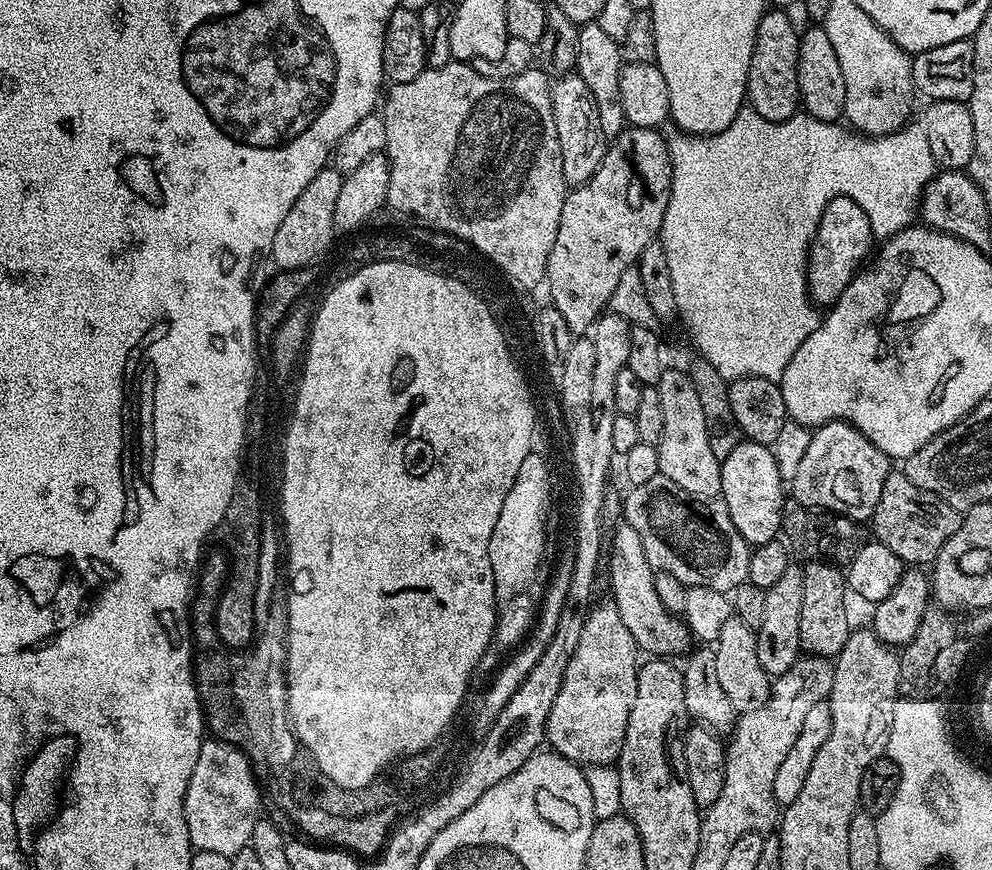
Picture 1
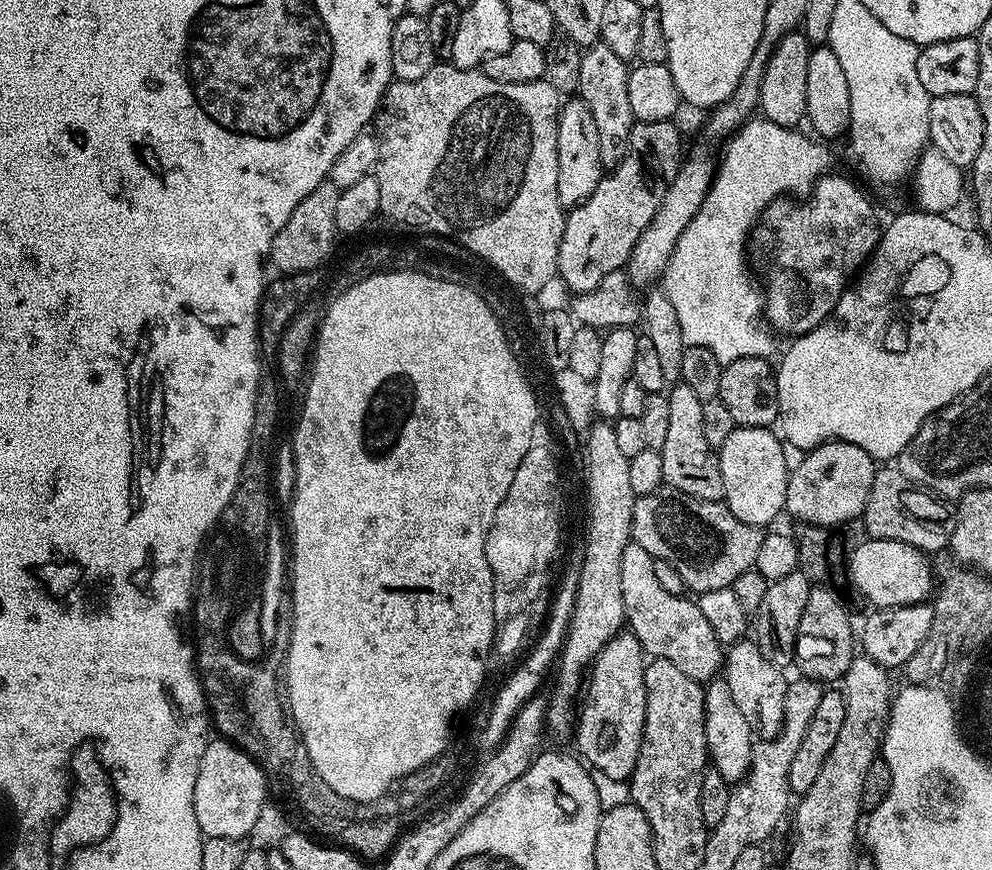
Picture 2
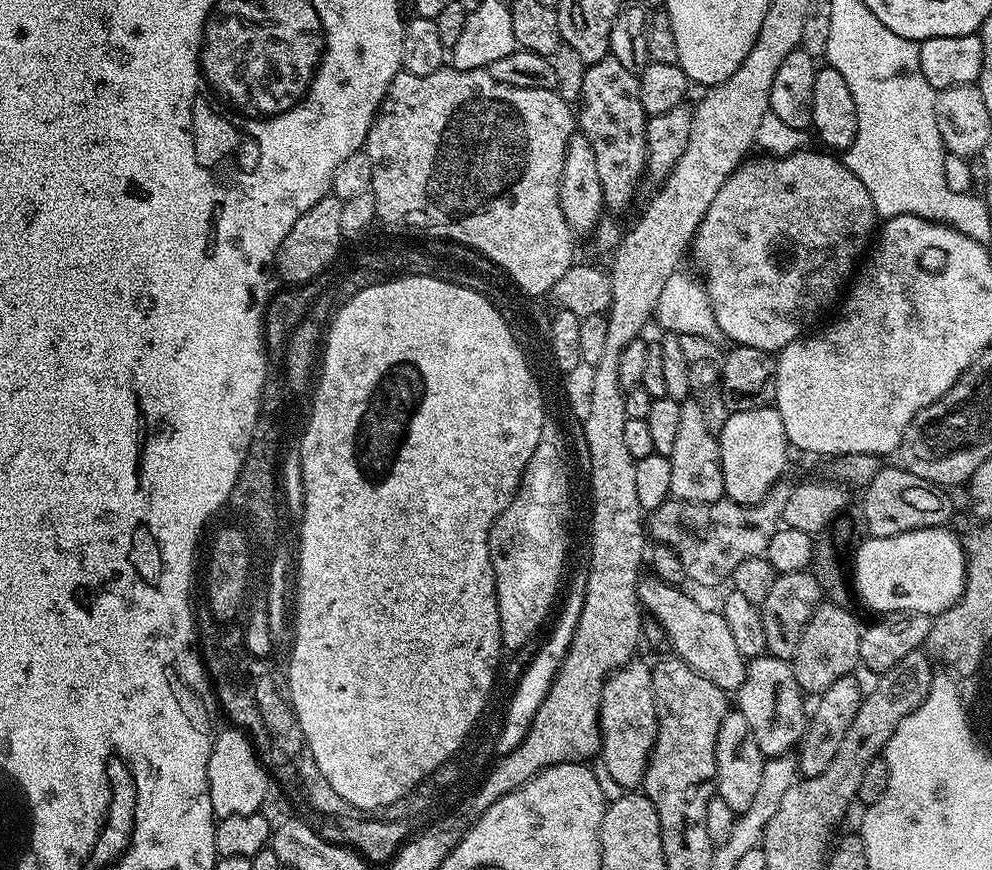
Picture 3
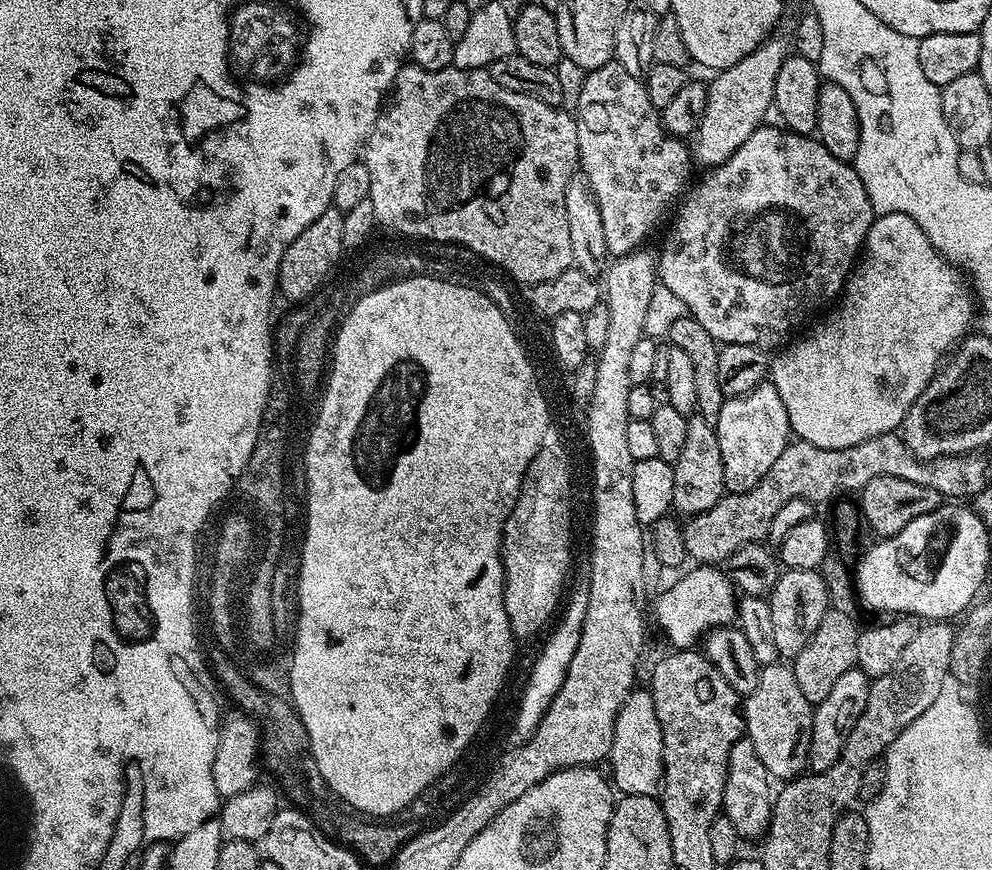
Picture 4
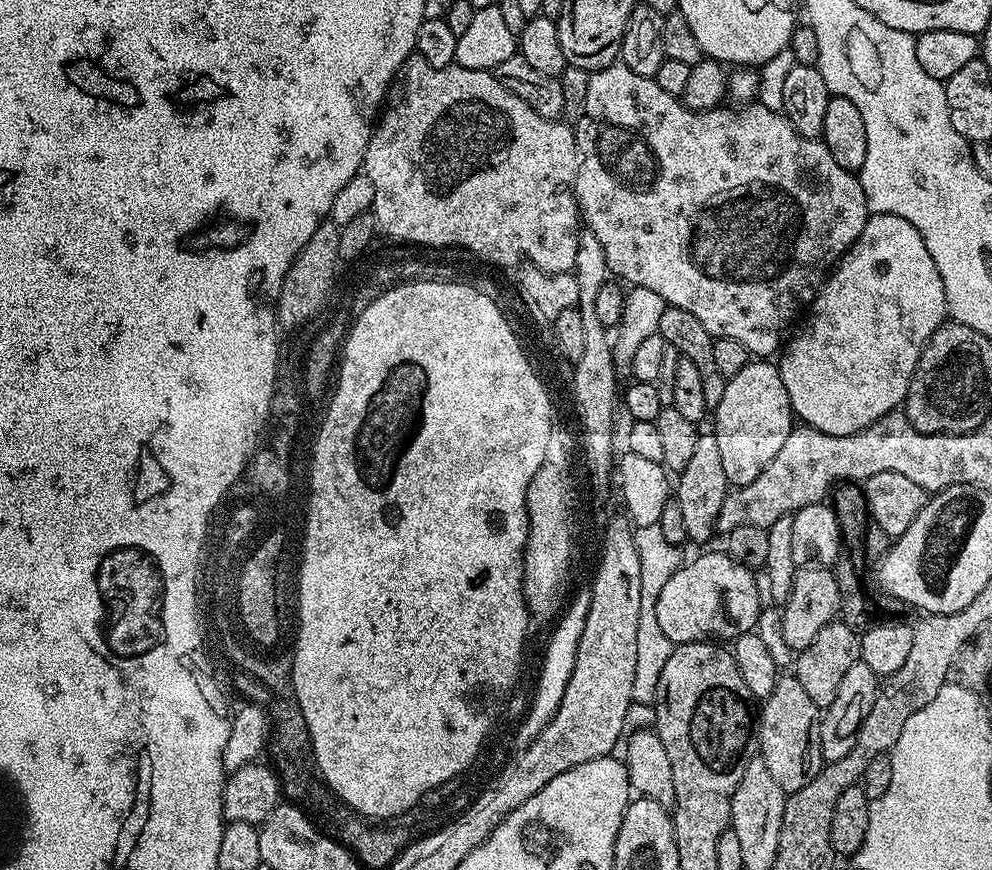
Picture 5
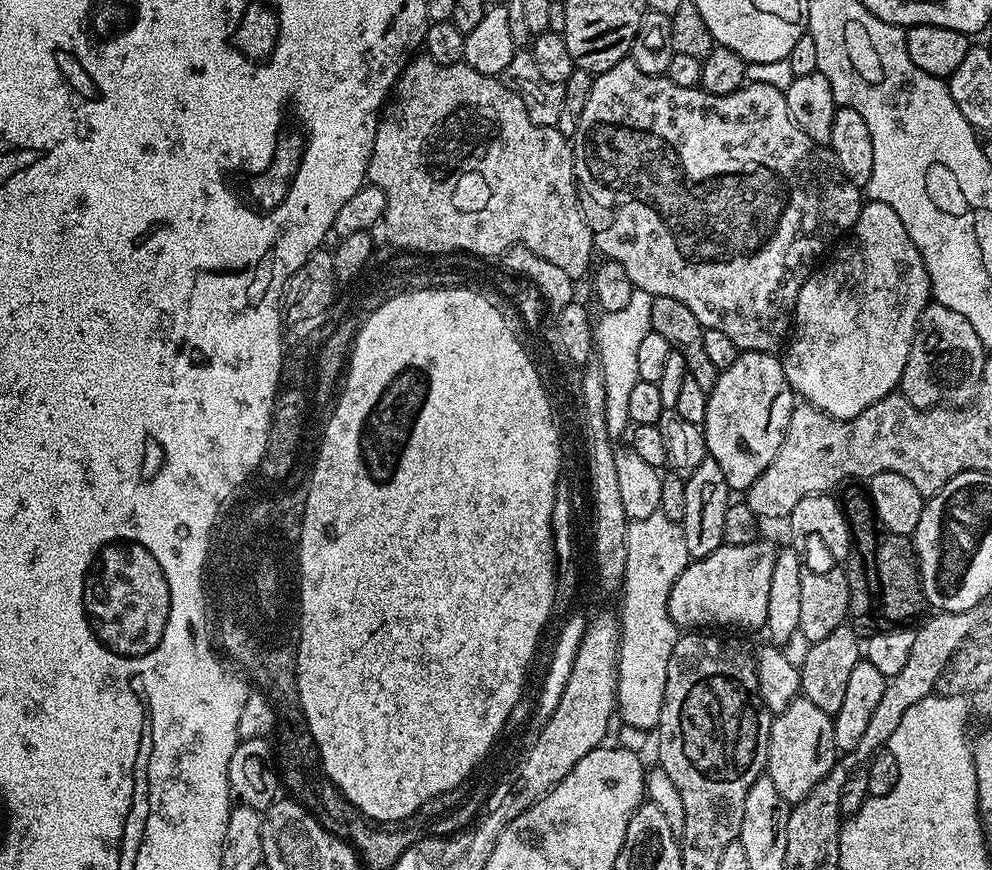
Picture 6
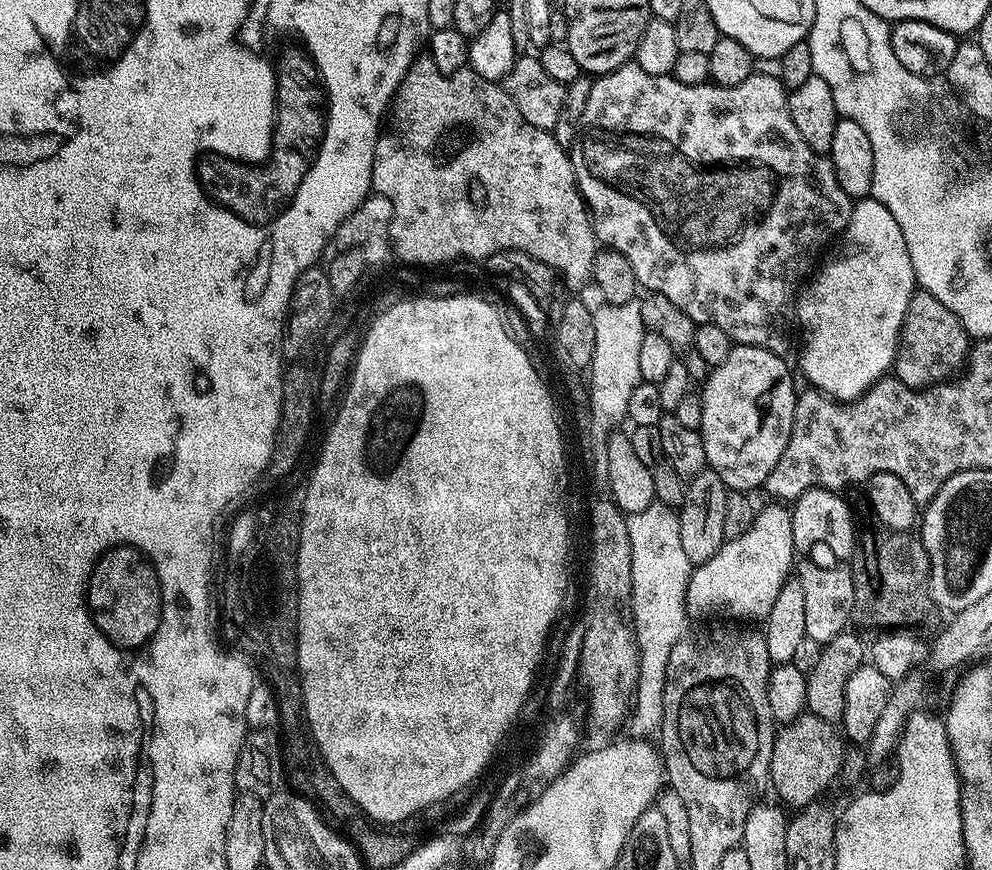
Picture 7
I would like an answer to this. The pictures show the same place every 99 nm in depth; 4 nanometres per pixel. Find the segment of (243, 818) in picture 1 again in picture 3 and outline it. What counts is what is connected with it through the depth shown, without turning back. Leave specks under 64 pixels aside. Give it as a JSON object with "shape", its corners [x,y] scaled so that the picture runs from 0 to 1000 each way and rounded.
{"shape":[[[229,834],[217,843],[214,866],[210,872],[210,911],[214,932],[219,939],[251,938],[263,932],[270,915],[272,893],[254,857],[250,845],[237,834]]]}

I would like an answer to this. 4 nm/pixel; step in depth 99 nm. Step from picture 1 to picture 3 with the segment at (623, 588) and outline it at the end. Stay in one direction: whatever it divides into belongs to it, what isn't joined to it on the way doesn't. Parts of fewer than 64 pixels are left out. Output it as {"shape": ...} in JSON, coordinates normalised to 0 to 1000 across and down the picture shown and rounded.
{"shape":[[[656,660],[650,661],[641,674],[645,698],[669,721],[682,755],[695,763],[706,777],[711,777],[732,798],[741,797],[750,783],[752,755],[744,747],[740,729],[725,702],[713,703],[702,690],[685,682],[684,675],[667,669]]]}

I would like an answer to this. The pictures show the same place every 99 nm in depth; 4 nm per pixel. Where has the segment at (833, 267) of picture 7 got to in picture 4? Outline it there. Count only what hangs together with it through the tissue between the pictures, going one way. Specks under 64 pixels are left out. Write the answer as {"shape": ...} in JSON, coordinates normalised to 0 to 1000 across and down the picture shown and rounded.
{"shape":[[[893,246],[880,252],[875,272],[871,275],[869,293],[860,307],[858,317],[851,325],[850,337],[845,345],[846,349],[847,354],[838,355],[839,363],[833,364],[828,372],[820,371],[809,383],[811,386],[807,391],[799,390],[793,398],[787,399],[784,405],[786,410],[783,414],[781,410],[776,423],[777,440],[781,441],[784,453],[788,457],[788,467],[792,467],[792,476],[796,480],[799,498],[805,505],[833,516],[856,515],[873,508],[879,501],[893,501],[902,498],[910,489],[911,477],[917,471],[917,467],[923,461],[925,453],[929,453],[929,448],[933,448],[935,440],[944,432],[950,415],[973,386],[977,385],[979,377],[976,376],[979,372],[981,376],[982,372],[982,340],[973,318],[949,294],[948,289],[938,278],[938,274],[933,274],[933,269],[927,263],[925,255],[921,255],[921,251],[917,251],[913,246]]]}

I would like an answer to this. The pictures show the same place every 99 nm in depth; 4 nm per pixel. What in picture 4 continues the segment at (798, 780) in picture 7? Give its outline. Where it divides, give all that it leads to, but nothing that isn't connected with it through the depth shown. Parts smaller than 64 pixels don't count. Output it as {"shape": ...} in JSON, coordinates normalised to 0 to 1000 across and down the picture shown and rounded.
{"shape":[[[783,761],[781,763],[775,763],[767,767],[764,789],[759,795],[753,797],[752,803],[748,809],[748,817],[750,820],[750,834],[752,838],[753,849],[760,853],[760,862],[764,862],[764,871],[768,871],[768,880],[772,880],[775,893],[781,894],[783,898],[786,895],[786,899],[793,899],[802,895],[804,892],[811,891],[813,884],[816,882],[815,868],[819,864],[819,821],[821,811],[813,802],[813,798],[808,798],[807,791],[804,789],[804,779],[800,779],[798,769],[793,762]]]}

